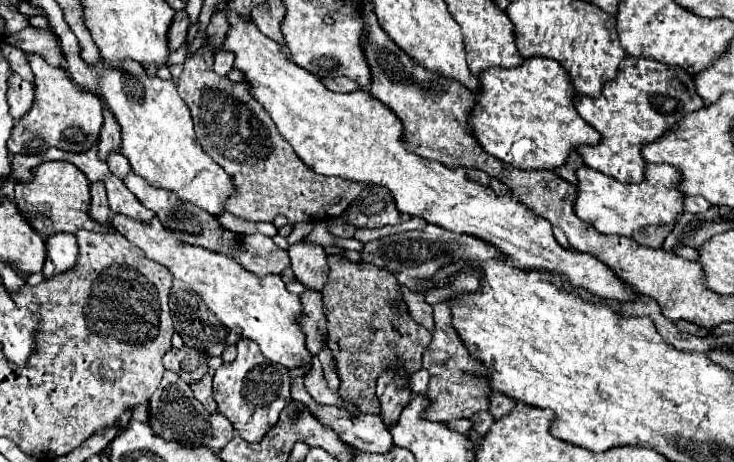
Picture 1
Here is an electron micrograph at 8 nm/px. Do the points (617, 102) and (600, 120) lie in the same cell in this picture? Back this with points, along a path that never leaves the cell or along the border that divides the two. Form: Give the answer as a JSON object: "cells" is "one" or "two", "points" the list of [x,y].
{"cells":"one","points":[[605,110]]}

